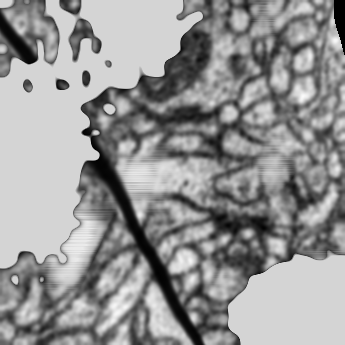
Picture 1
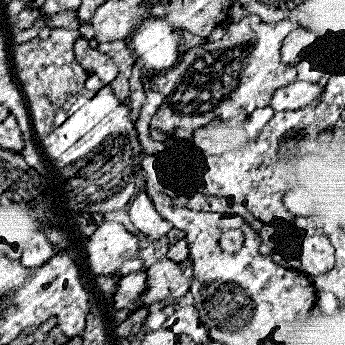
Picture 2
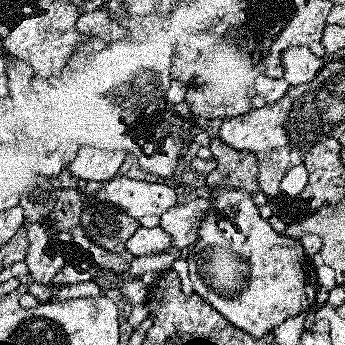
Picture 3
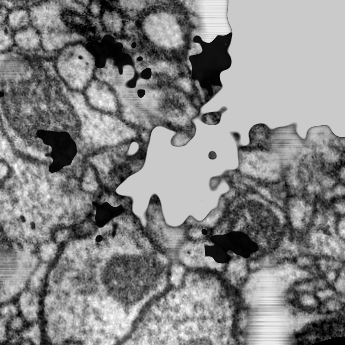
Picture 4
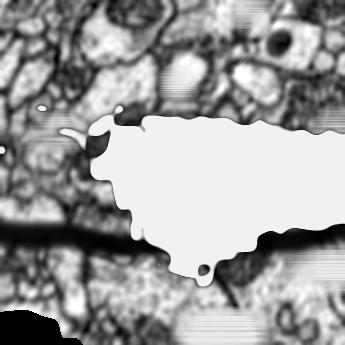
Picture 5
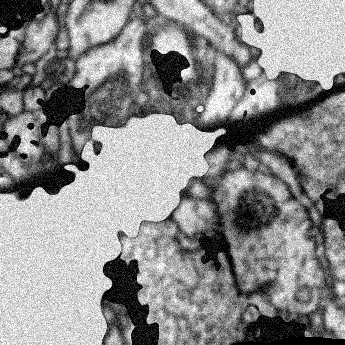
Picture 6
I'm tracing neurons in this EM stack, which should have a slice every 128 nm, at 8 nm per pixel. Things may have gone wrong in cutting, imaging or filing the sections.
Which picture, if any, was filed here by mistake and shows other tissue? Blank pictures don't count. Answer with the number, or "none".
none

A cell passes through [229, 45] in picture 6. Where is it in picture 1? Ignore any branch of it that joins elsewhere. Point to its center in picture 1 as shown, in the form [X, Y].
[303, 90]

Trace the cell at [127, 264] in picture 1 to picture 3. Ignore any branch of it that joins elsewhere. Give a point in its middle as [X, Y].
[146, 242]

